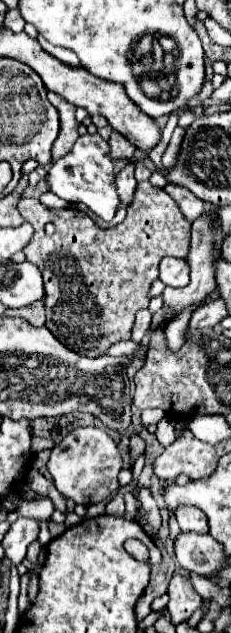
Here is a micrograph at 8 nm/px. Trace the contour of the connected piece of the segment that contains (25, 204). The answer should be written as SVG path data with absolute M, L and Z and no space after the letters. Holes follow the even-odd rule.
M151 182L138 183L135 200L128 206L125 220L113 228L99 228L87 214L77 210L49 210L35 198L21 198L19 212L35 228L33 238L23 248L23 254L33 264L41 266L43 272L47 292L45 326L57 340L61 340L61 344L89 358L99 358L115 342L129 340L135 314L141 308L149 306L149 288L157 280L157 266L161 258L165 256L185 258L189 254L191 222L185 220L185 216L181 216L181 210L173 202L173 198L163 188L151 186ZM49 222L55 226L55 232L51 236L45 234L45 224Z

